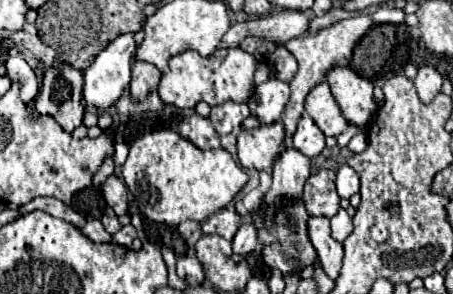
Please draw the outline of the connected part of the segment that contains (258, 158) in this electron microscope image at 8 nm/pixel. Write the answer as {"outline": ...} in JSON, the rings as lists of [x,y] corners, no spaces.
{"outline":[[[282,123],[264,125],[258,129],[242,129],[238,135],[238,159],[242,167],[272,173],[272,167],[284,151]]]}

